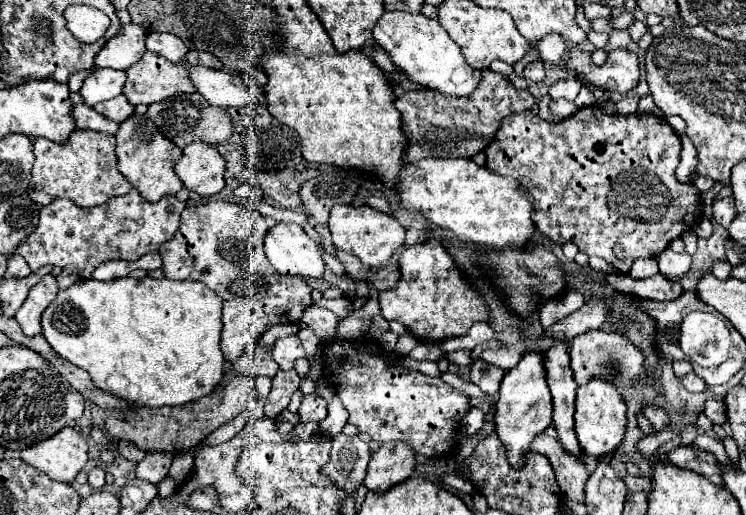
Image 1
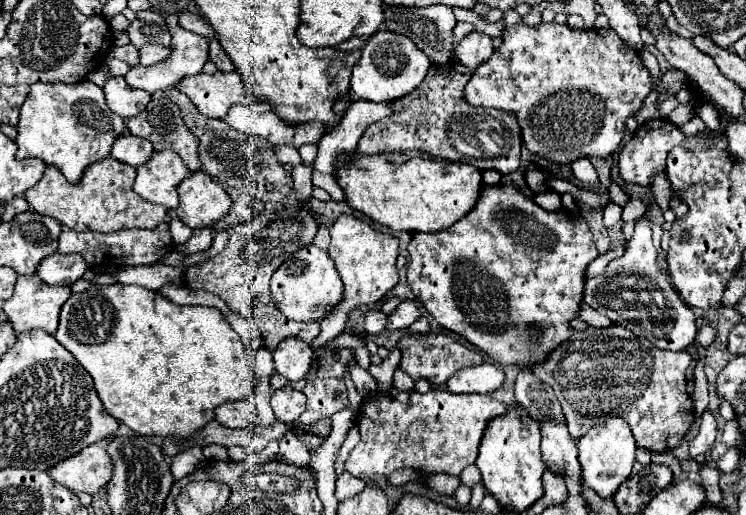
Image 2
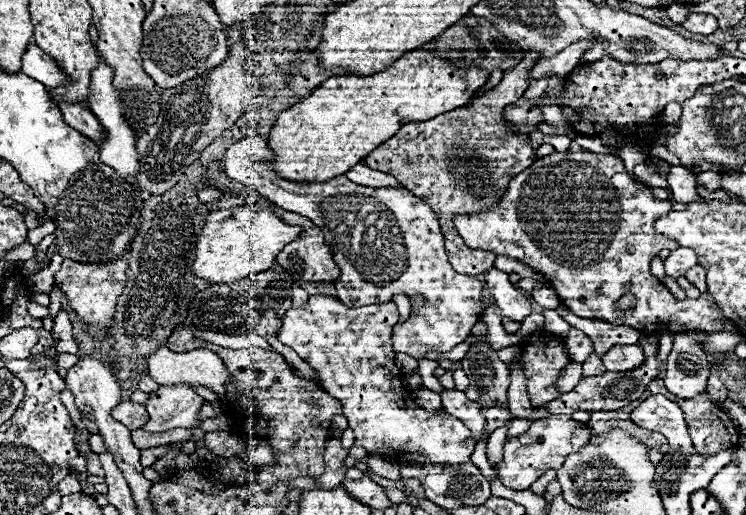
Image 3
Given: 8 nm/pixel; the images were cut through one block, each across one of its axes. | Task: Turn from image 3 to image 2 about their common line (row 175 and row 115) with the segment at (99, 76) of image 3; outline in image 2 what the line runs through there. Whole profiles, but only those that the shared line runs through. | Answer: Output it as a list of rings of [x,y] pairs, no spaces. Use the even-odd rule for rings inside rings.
[[[110,76],[102,90],[104,90],[104,98],[106,98],[108,108],[114,114],[122,116],[124,120],[130,120],[132,116],[138,116],[146,108],[146,104],[150,102],[148,92],[130,88],[124,78]]]

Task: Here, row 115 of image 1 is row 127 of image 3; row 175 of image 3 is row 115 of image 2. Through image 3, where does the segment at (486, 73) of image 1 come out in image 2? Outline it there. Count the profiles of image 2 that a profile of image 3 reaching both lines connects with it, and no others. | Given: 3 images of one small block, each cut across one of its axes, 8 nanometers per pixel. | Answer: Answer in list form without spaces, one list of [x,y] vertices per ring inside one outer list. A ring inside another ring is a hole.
[[[450,60],[448,64],[432,64],[428,76],[412,92],[400,100],[390,102],[392,116],[382,118],[366,128],[362,134],[356,156],[360,154],[384,154],[384,152],[408,152],[420,150],[434,158],[450,162],[474,164],[480,170],[498,170],[500,174],[512,174],[520,166],[522,128],[516,114],[492,108],[476,108],[464,100],[464,66]]]

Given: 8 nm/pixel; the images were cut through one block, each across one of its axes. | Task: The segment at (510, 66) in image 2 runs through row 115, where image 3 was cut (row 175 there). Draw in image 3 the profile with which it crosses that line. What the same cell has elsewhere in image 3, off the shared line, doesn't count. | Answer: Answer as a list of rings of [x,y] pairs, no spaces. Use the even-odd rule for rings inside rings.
[[[554,152],[538,158],[532,166],[516,174],[496,206],[474,214],[456,214],[454,226],[466,246],[508,256],[532,266],[534,272],[544,274],[556,290],[562,306],[580,318],[602,318],[610,324],[625,325],[640,332],[720,332],[722,324],[718,320],[726,318],[720,314],[720,308],[710,294],[676,300],[650,272],[650,260],[660,250],[674,250],[680,246],[654,230],[654,220],[660,214],[668,214],[668,210],[672,210],[672,202],[656,200],[652,188],[630,176],[618,156],[594,152]],[[626,292],[636,296],[636,308],[622,317],[616,312],[614,302]]]

